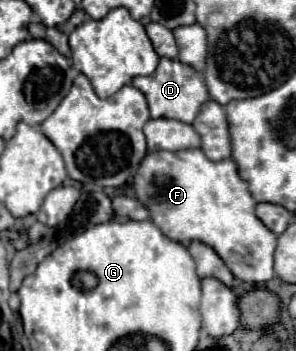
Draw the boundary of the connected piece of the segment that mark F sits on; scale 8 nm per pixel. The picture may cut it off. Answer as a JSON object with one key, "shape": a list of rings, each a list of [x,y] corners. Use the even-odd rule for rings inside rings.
{"shape":[[[200,148],[148,152],[134,174],[134,190],[168,238],[206,242],[242,282],[262,284],[274,276],[276,236],[256,218],[256,202],[232,158],[212,162]]]}

